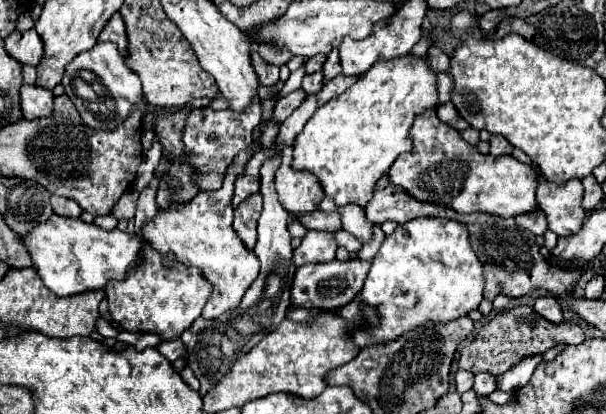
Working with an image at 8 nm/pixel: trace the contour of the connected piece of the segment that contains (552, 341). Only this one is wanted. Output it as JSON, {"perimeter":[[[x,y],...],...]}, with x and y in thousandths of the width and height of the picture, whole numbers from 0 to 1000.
{"perimeter":[[[850,739],[843,749],[820,758],[817,768],[810,768],[807,778],[800,778],[794,787],[790,807],[761,845],[757,889],[777,894],[784,903],[810,899],[810,903],[823,908],[866,860],[896,855],[899,845],[913,841],[922,826],[959,831],[962,821],[965,821],[965,807],[952,783],[942,783],[942,778],[913,783],[913,778],[893,768],[876,739]]]}

